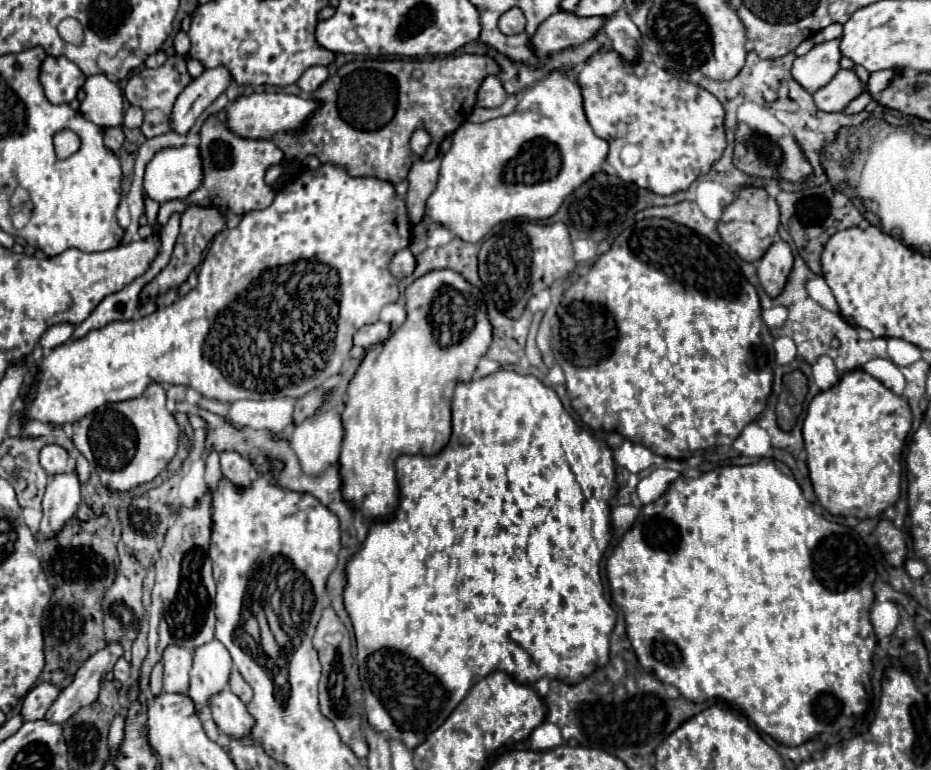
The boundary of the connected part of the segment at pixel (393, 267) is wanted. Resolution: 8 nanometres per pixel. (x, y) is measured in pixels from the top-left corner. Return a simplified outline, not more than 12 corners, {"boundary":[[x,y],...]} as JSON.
{"boundary":[[402,249],[390,261],[396,279],[414,273],[416,257]]}

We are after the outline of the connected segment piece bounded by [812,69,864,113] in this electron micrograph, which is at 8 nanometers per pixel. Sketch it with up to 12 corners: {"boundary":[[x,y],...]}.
{"boundary":[[840,69],[812,97],[820,111],[842,111],[862,91],[850,69]]}

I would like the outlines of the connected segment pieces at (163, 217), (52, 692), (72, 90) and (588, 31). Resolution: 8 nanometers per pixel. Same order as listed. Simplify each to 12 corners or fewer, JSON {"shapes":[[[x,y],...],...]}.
{"shapes":[[[178,199],[161,204],[156,221],[166,225],[173,213],[182,213],[186,203]],[[52,683],[30,689],[22,703],[24,721],[42,719],[58,697]],[[46,57],[40,83],[50,103],[70,103],[84,73],[66,57]],[[548,17],[532,37],[540,55],[582,45],[604,17]]]}

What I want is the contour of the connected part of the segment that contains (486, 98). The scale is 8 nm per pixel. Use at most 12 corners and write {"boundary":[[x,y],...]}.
{"boundary":[[490,75],[478,89],[476,107],[494,109],[506,101],[500,77]]}

